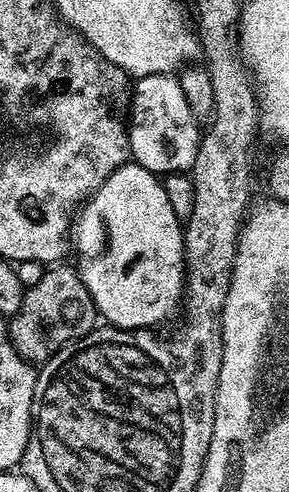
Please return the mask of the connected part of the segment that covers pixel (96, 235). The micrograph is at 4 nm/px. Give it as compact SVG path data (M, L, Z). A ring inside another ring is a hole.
M137 164L121 166L81 207L72 222L72 250L78 253L76 269L92 296L94 306L115 330L158 328L174 313L179 313L186 288L184 226L168 204L165 185L159 175Z

